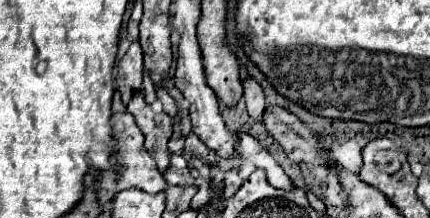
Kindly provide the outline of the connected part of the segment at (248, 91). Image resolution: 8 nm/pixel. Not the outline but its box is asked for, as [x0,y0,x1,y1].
[243,76,267,120]

